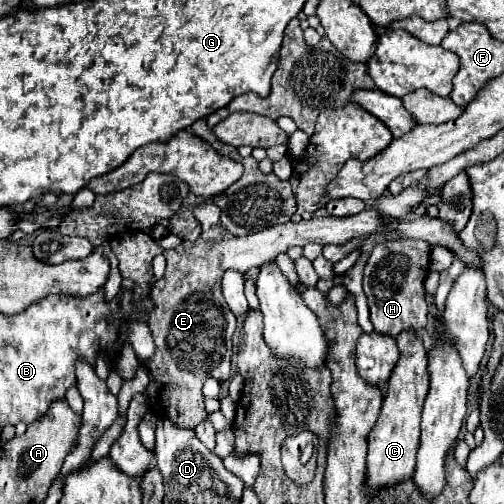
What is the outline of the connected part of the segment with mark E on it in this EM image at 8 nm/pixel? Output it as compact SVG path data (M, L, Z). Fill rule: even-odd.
M211 202L197 204L193 210L195 218L201 222L203 232L197 242L181 242L181 246L173 250L163 250L167 260L167 268L161 280L149 292L149 300L153 302L155 310L149 314L149 328L155 342L155 354L143 360L143 366L149 370L149 386L145 390L149 398L149 410L161 418L169 418L175 426L187 428L187 422L201 422L201 414L205 412L205 398L201 394L203 382L213 376L219 382L229 378L231 370L231 338L235 332L235 316L229 312L229 306L221 294L221 278L227 270L247 272L259 264L275 260L277 254L287 252L291 246L305 246L309 242L317 244L341 244L351 240L353 236L365 234L379 234L383 226L405 234L409 238L425 240L431 246L447 246L455 252L465 264L473 264L481 268L481 260L473 256L459 240L457 232L449 228L443 220L437 218L417 218L411 222L397 222L397 220L381 220L377 212L363 210L359 214L347 218L333 218L333 216L319 216L311 220L287 222L277 224L273 228L261 230L249 236L233 236L225 232L219 222L219 208Z

